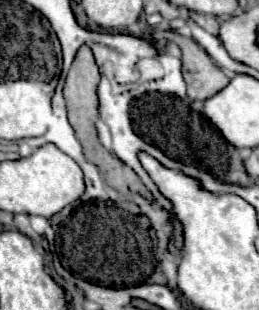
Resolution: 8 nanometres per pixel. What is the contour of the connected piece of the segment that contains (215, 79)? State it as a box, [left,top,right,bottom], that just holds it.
[166,30,230,100]

